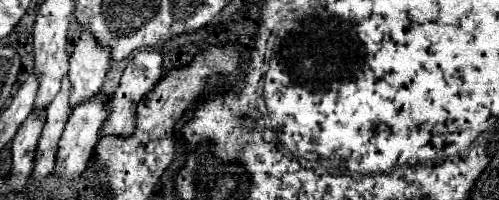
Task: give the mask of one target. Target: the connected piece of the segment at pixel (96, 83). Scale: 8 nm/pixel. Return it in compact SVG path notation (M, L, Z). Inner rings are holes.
M84 31L80 35L78 45L74 47L74 53L70 55L70 73L68 73L72 85L70 109L90 101L92 95L98 93L108 69L110 69L108 47L98 45L90 35L90 31Z

